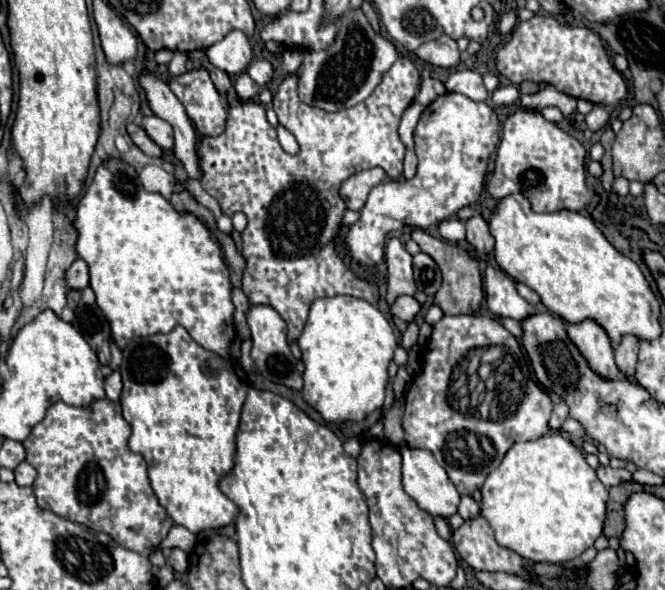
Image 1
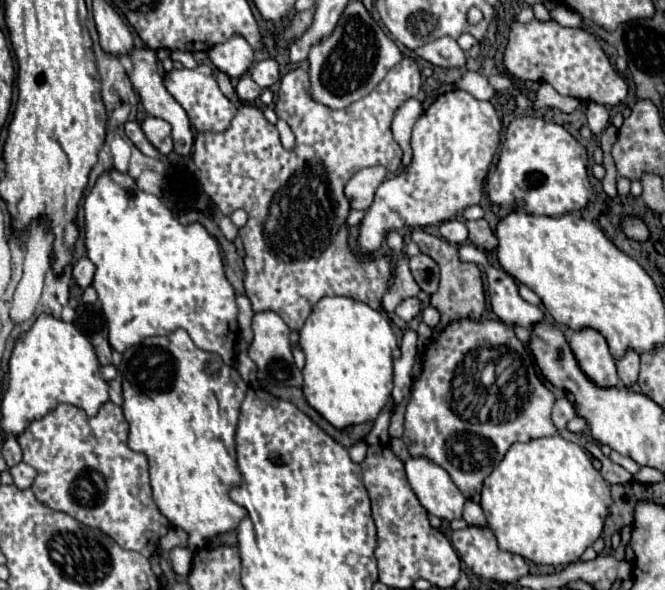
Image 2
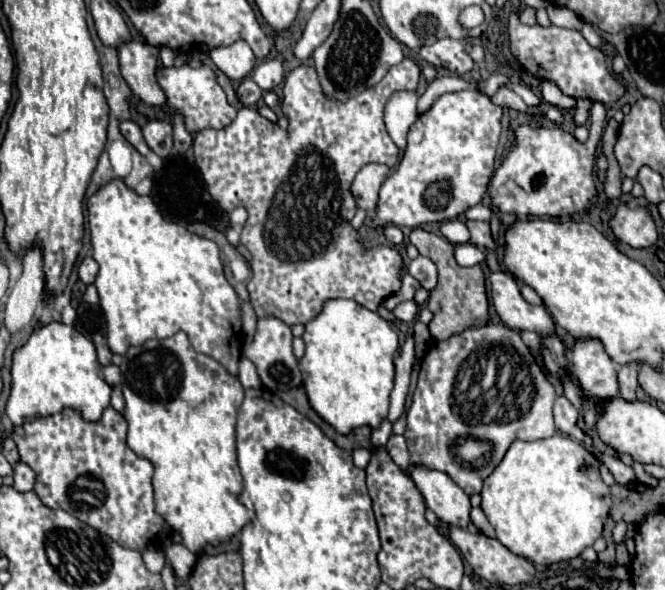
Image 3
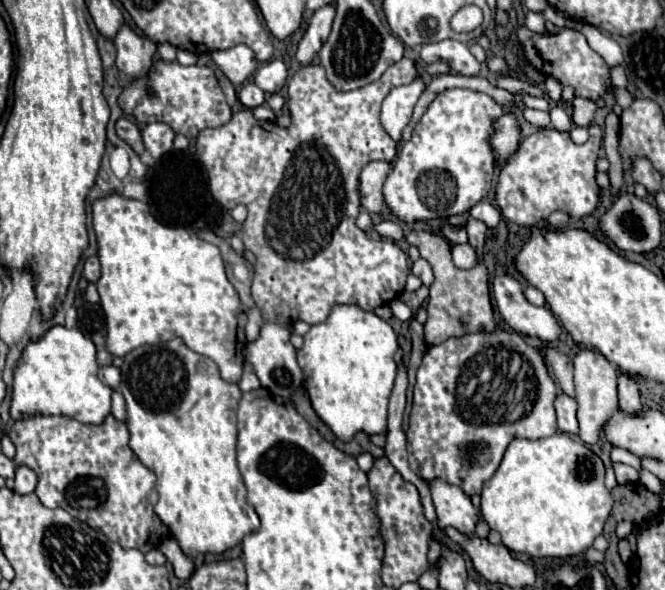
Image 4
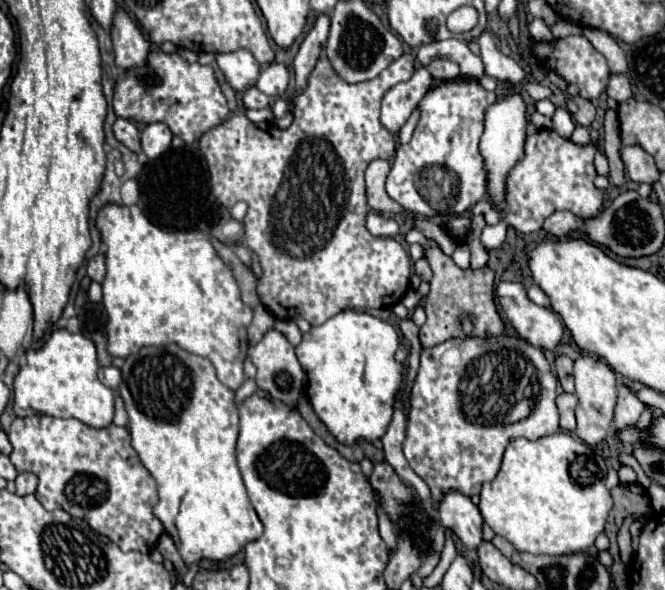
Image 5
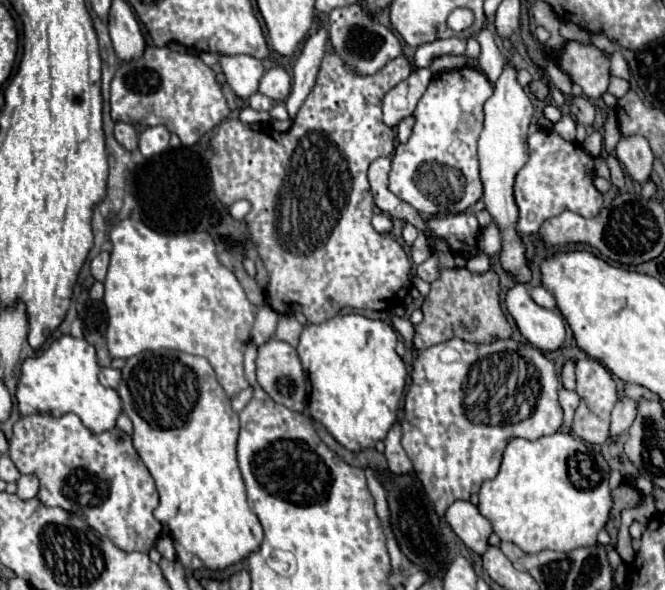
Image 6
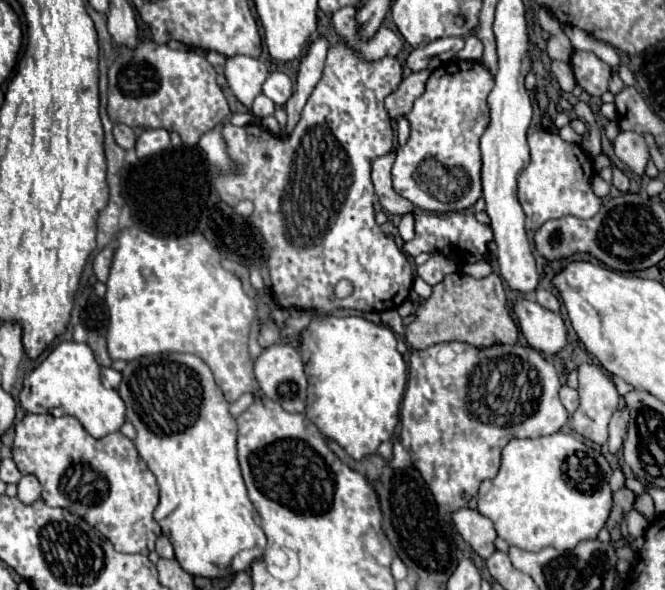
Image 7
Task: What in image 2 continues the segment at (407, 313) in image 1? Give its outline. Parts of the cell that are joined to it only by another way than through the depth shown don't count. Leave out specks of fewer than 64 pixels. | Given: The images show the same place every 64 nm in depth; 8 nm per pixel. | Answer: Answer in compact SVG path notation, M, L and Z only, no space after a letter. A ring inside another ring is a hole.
M406 298L398 304L398 310L396 314L402 318L402 320L412 320L416 314L420 314L420 300L418 298Z

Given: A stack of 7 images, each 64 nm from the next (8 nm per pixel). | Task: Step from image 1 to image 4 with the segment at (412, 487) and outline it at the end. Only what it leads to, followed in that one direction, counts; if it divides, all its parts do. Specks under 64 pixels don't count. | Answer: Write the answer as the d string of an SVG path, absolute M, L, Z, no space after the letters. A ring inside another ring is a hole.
M442 478L426 480L426 484L432 494L432 502L434 502L434 508L438 514L440 528L454 526L456 530L460 530L464 534L472 534L472 530L478 522L478 516L476 516L476 508L472 506L472 502L464 494L464 490L444 482Z

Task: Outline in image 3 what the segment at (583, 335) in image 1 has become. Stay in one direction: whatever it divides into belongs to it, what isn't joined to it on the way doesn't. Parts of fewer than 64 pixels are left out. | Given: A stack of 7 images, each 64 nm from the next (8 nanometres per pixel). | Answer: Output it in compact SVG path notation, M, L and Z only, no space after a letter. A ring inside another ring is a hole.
M578 338L572 348L572 368L582 386L584 396L584 420L592 428L596 422L596 402L618 394L616 364L606 354L604 346L596 338Z

